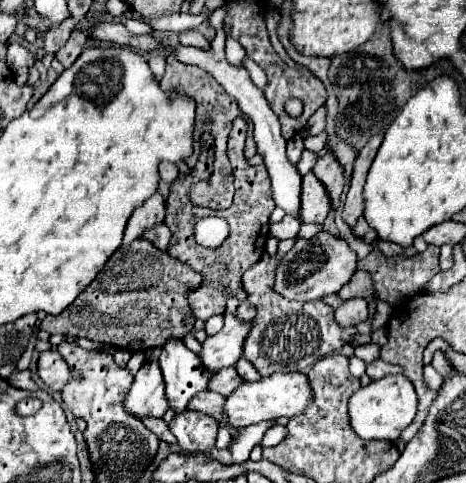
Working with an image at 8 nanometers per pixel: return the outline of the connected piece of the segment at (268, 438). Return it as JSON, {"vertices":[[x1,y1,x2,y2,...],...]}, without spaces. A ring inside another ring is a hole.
{"vertices":[[274,424,274,426,270,426,270,428,266,430,266,434,264,434,264,438,262,438,262,446,268,448,268,446,274,446,274,444,280,444,282,436,286,436,286,428]]}

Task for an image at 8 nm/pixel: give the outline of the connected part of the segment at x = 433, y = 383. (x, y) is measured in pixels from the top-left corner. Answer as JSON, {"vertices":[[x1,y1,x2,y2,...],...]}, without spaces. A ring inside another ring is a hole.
{"vertices":[[426,364,426,366,424,366,422,374,424,374,424,384,426,384,428,388,432,388,432,390,438,390,438,388,440,388,442,378,440,378,440,376,434,372,434,368,432,368,430,364]]}

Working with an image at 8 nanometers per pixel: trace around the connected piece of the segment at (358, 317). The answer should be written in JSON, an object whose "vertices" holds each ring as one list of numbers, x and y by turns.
{"vertices":[[364,298,348,300,340,308,336,308,334,316,340,326,354,326,368,318,368,302]]}

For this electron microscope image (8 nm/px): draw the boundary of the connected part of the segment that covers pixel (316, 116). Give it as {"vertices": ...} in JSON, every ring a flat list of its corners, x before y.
{"vertices":[[322,106,322,108,318,108,318,110,312,114,312,118,308,120,304,134,306,134,306,136,320,134,320,132,324,130,324,126,326,126,326,108]]}

